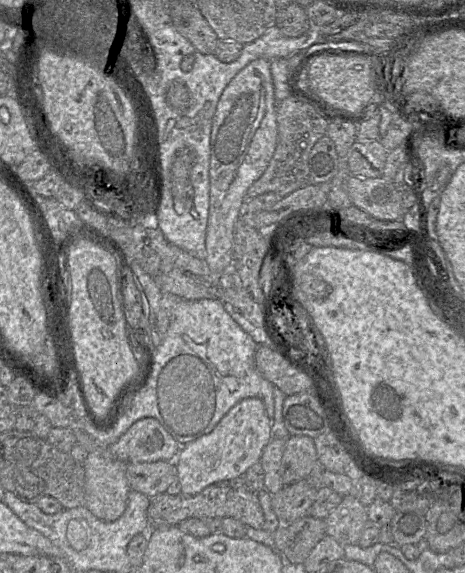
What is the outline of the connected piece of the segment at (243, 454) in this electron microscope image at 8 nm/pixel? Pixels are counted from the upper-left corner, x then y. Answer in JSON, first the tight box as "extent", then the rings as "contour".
{"extent":[174,397,272,496],"contour":[[[256,397],[245,398],[239,401],[227,412],[210,433],[184,446],[180,446],[180,451],[174,460],[180,484],[180,493],[186,496],[194,496],[211,484],[244,475],[249,467],[260,461],[263,449],[271,439],[272,423],[267,415],[263,401]]]}

